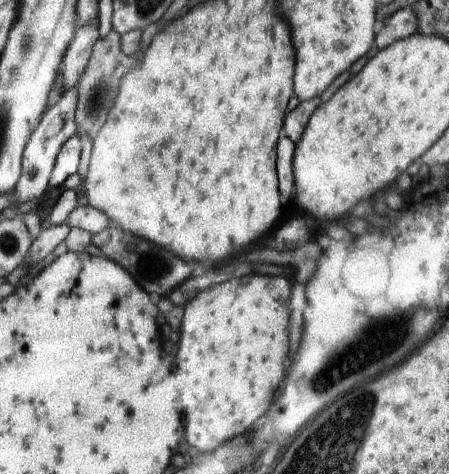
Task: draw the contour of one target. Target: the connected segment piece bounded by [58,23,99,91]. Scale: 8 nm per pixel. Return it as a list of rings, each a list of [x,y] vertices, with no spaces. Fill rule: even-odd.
[[[77,24],[74,37],[66,48],[63,56],[62,68],[58,83],[63,84],[63,90],[67,91],[75,83],[78,83],[84,70],[89,64],[94,44],[99,40],[99,24]]]

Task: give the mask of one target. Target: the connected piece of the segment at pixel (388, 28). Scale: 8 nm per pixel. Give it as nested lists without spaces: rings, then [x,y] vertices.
[[[413,6],[398,10],[377,27],[373,46],[382,49],[395,41],[409,38],[418,32],[417,23]]]

